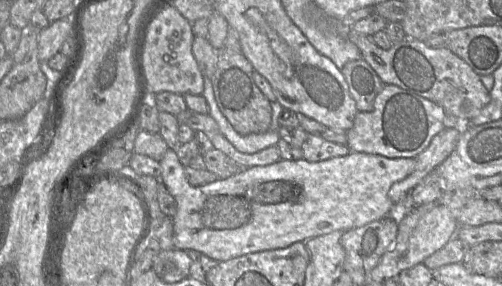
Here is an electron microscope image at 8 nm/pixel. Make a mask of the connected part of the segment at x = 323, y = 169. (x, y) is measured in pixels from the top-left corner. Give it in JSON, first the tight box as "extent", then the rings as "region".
{"extent":[159,150,416,262],"region":[[[167,150],[164,158],[160,162],[160,165],[161,179],[159,182],[165,185],[167,191],[176,201],[177,210],[175,216],[172,217],[174,248],[183,251],[195,250],[214,260],[223,262],[251,253],[286,248],[296,242],[304,243],[308,239],[329,234],[333,231],[344,232],[354,228],[359,228],[370,222],[393,215],[395,213],[395,206],[388,198],[388,191],[394,183],[405,179],[414,171],[416,160],[415,158],[387,158],[381,155],[359,152],[350,152],[346,156],[330,158],[320,162],[308,162],[304,159],[297,161],[279,160],[271,165],[247,168],[227,179],[216,180],[200,187],[193,187],[188,183],[184,174],[184,167],[180,163],[174,150]]]}

